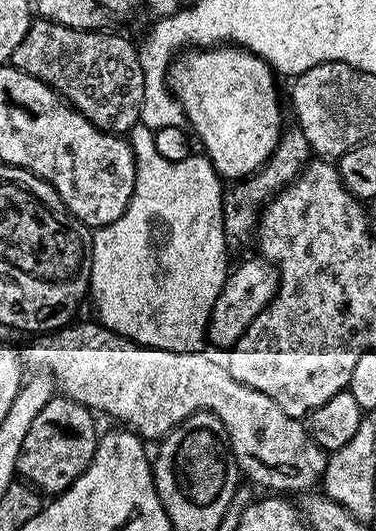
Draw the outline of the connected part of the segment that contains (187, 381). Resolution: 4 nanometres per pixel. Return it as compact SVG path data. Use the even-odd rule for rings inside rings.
M98 321L83 322L80 326L68 324L62 330L39 336L32 346L23 346L23 365L28 371L50 375L58 393L64 398L72 398L77 404L86 406L100 415L108 414L116 418L116 423L126 424L144 440L162 440L175 426L180 426L190 414L215 414L225 424L231 441L231 451L240 471L252 478L256 487L268 486L271 492L299 490L307 492L320 481L327 471L328 451L323 450L307 434L307 427L302 421L289 416L265 392L249 388L249 384L238 382L222 361L214 362L206 351L193 353L169 352L168 349L149 348L115 334Z

